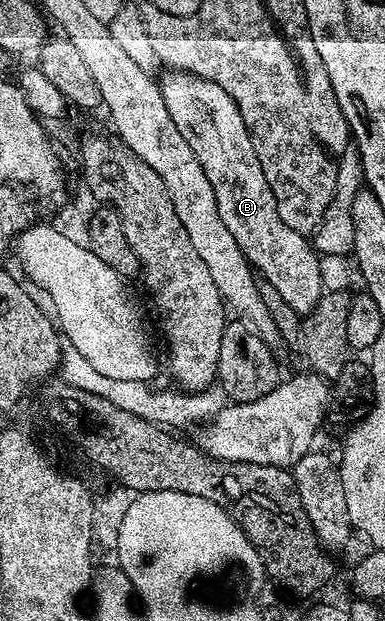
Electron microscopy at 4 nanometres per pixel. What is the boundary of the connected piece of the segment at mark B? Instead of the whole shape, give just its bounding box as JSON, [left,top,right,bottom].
[160,69,324,315]

